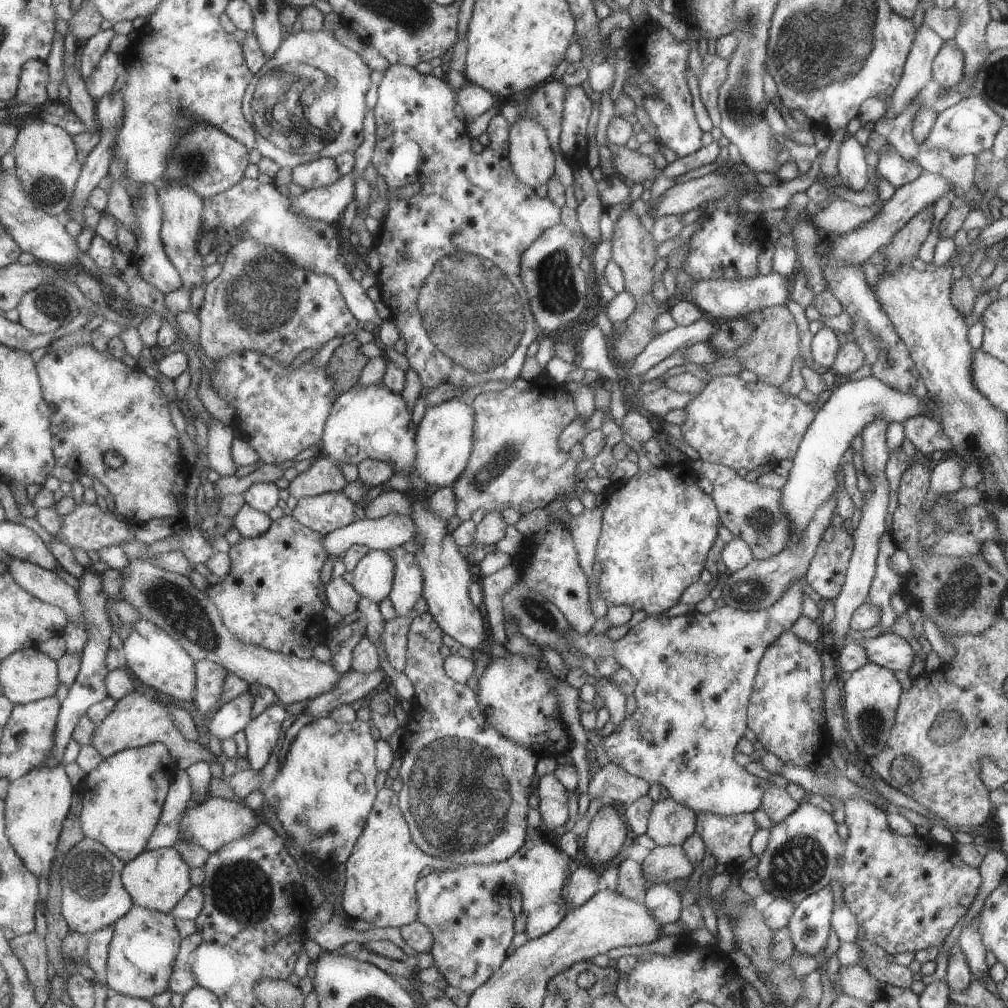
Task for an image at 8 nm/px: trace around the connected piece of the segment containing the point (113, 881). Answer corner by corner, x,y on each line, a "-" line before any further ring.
85,837
73,845
62,866
62,911
71,931
88,936
107,928
133,906
133,901
120,881
124,862
109,850
105,843

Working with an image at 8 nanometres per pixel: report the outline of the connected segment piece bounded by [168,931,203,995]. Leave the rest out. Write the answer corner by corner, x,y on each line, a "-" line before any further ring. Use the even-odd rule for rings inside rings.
197,931
180,940
180,945
174,958
174,965
172,966
171,980
168,982
168,990
171,993
184,995
196,985
196,978
191,970
192,952
201,942
203,942
203,939

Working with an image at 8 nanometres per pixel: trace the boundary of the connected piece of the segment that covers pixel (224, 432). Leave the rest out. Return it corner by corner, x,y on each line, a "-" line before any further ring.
210,415
209,423
206,424
207,443
205,456
208,469
214,470
220,477
233,475
236,464
232,461
230,446
232,445
232,426
221,423
217,418

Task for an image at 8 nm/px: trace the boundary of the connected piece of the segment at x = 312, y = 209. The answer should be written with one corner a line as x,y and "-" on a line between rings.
351,171
329,186
309,189
296,197
290,195
290,207
304,217
337,225
339,214
353,200
353,182
355,174

